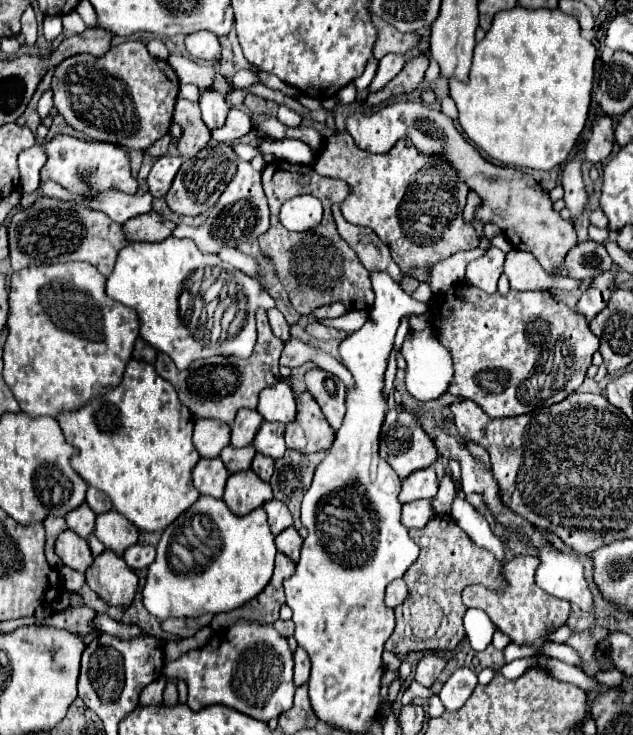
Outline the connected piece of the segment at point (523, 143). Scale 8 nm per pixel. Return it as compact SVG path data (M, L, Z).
M520 6L500 12L494 16L492 28L486 32L484 40L476 44L474 50L474 60L472 60L472 68L468 74L468 82L460 82L456 78L452 78L448 82L448 90L450 90L450 98L456 102L458 108L458 124L462 126L464 134L468 140L472 140L476 146L480 146L490 158L502 162L502 164L510 164L510 166L518 166L518 168L534 168L534 170L552 170L554 166L560 166L562 162L566 162L566 158L570 156L572 148L576 146L580 132L588 120L588 108L590 108L590 92L592 92L592 78L594 78L594 62L596 62L596 48L592 42L588 42L586 38L580 36L580 26L578 20L556 10L524 10Z

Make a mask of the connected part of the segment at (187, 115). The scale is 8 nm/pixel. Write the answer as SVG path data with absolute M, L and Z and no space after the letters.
M178 100L174 110L174 120L182 126L182 138L178 140L178 150L182 156L194 156L200 152L208 140L210 132L200 118L200 106L188 100Z

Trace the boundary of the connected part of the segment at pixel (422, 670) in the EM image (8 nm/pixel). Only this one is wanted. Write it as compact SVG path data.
M424 656L416 670L414 670L414 680L422 686L432 686L434 680L440 676L440 672L444 670L446 666L446 660L444 658L438 658L438 656Z

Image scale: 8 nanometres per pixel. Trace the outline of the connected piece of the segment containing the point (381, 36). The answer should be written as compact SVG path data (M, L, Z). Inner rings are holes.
M372 16L372 24L374 24L376 30L378 30L376 44L374 44L374 48L372 48L373 57L377 60L380 60L383 56L390 53L398 55L406 54L408 48L412 48L412 44L416 44L416 40L420 38L418 34L398 32L394 26L390 26L388 22L380 20L378 16Z

